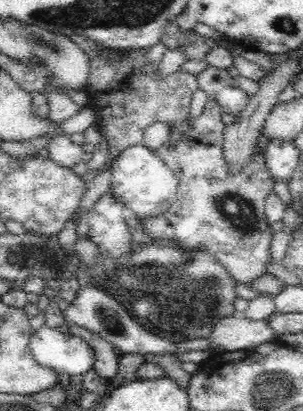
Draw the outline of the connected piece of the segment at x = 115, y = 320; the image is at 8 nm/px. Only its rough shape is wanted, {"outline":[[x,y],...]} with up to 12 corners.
{"outline":[[84,285],[64,311],[120,352],[170,355],[176,343],[146,331],[124,307]]}

